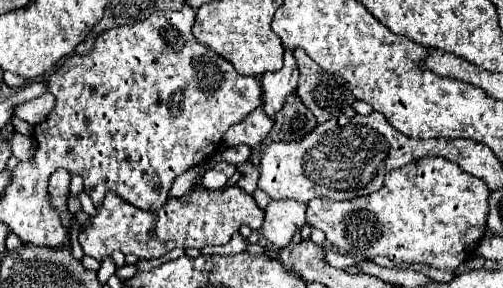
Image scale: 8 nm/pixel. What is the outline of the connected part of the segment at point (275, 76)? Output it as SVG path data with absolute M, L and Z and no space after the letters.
M285 47L285 65L275 73L265 73L261 79L263 87L263 99L265 99L265 111L267 115L275 115L289 93L295 93L299 79L299 69L293 57L293 49Z

